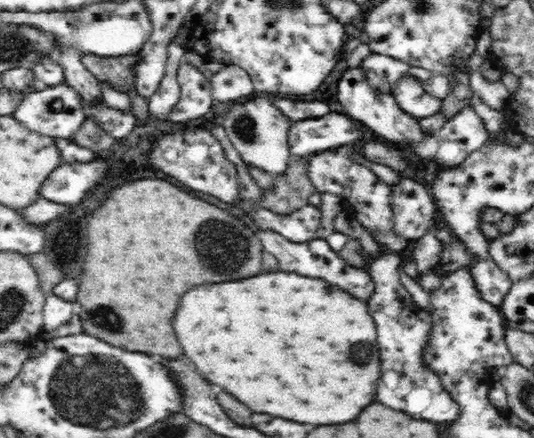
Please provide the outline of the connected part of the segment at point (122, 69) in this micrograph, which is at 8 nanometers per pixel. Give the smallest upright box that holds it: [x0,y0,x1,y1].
[80,54,134,93]

